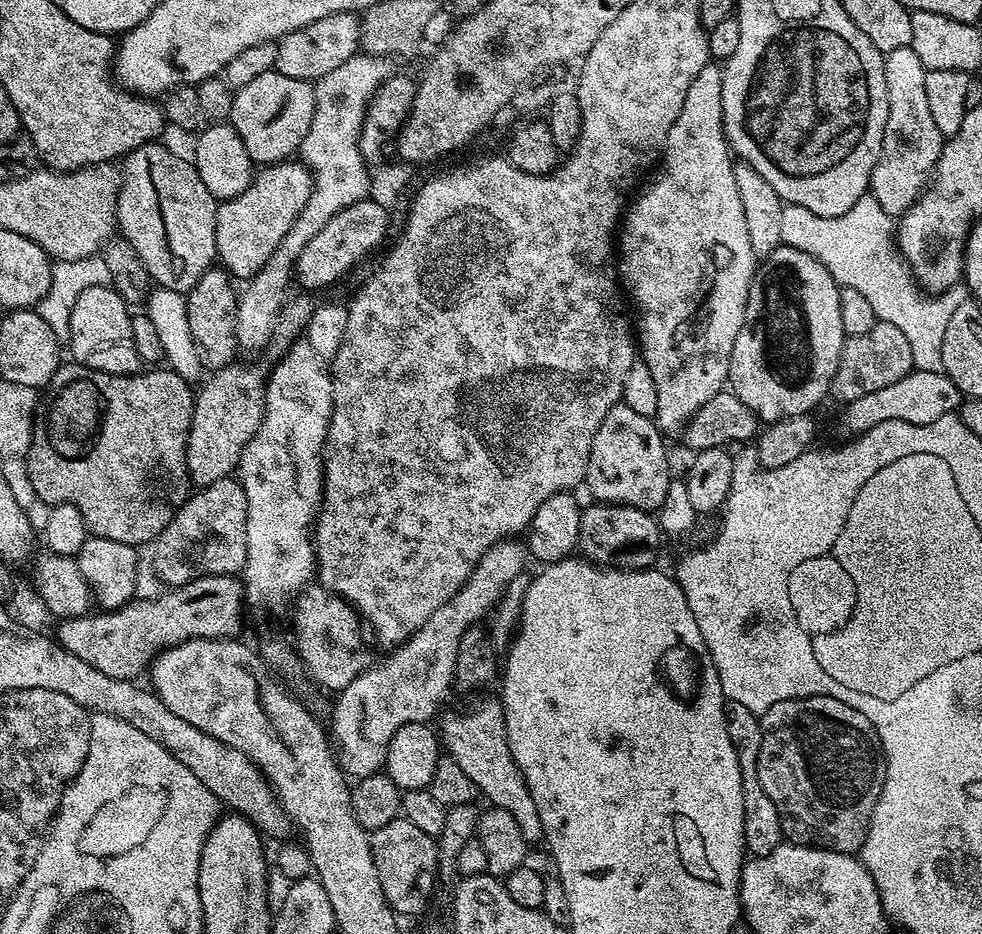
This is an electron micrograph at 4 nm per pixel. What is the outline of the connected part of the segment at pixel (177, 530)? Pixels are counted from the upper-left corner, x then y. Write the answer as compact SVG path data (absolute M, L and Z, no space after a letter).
M232 476L218 478L218 482L210 482L210 486L193 491L152 546L157 576L169 589L181 588L195 579L235 577L243 573L246 562L246 490L239 479Z

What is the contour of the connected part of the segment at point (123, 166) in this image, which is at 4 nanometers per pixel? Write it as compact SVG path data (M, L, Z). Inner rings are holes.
M127 152L119 161L120 189L116 199L116 227L119 235L138 253L146 274L150 274L153 283L160 280L175 281L174 258L170 254L170 242L166 242L166 226L162 222L162 206L158 206L158 194L154 191L154 182L150 178L150 168L137 164L133 152Z

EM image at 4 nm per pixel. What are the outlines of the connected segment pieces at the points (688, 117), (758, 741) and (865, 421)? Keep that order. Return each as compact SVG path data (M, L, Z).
M709 62L706 66L702 66L702 70L698 70L694 82L690 82L690 90L686 90L682 110L679 111L678 118L674 118L674 126L670 126L670 134L666 134L664 150L658 161L660 173L657 174L656 181L636 201L633 199L627 205L622 216L622 227L618 232L618 280L630 300L630 295L632 295L632 300L636 303L634 324L638 329L638 352L646 362L646 366L650 366L650 375L654 377L654 390L658 393L658 410L654 419L657 428L665 434L681 433L694 413L702 410L702 406L706 406L706 402L710 402L714 394L725 391L730 370L730 350L734 350L734 338L738 338L738 330L742 330L752 276L758 267L758 258L754 250L750 250L750 234L746 231L746 217L742 215L742 202L738 198L738 186L734 182L732 169L734 157L729 149L728 140L724 137L723 77L721 65L716 62Z
M734 703L727 705L726 730L730 734L730 742L734 742L734 750L738 754L738 766L742 770L742 786L744 787L744 801L742 802L742 834L744 835L744 847L749 857L765 856L774 850L778 850L780 844L785 843L782 830L782 818L778 818L778 809L770 798L766 798L766 790L758 782L758 750L762 750L762 726L760 717L755 716L746 706L738 706Z
M915 369L906 374L906 378L898 378L890 386L882 390L873 390L863 398L854 398L854 402L843 405L839 410L840 421L836 428L841 437L861 436L866 430L882 422L910 422L914 426L926 426L926 422L938 422L938 418L951 416L961 407L962 394L954 382L943 372L931 373L927 370Z

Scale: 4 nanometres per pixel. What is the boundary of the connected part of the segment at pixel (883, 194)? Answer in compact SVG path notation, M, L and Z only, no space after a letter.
M910 46L894 50L884 57L888 113L882 154L872 171L870 193L891 218L903 216L904 211L920 197L944 148L946 138L939 132L926 99L925 71L922 62L918 62L918 54L914 54Z

